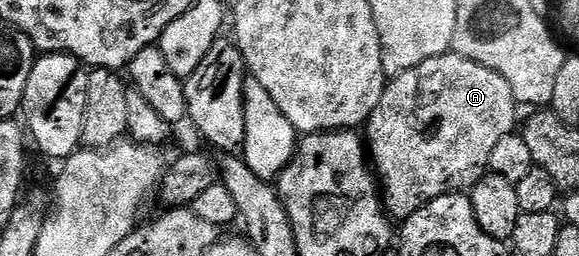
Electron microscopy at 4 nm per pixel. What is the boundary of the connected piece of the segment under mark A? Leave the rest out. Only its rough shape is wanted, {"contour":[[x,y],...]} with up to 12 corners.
{"contour":[[428,58],[364,125],[401,222],[487,175],[520,105],[496,70]]}

